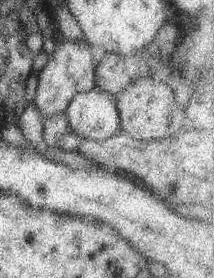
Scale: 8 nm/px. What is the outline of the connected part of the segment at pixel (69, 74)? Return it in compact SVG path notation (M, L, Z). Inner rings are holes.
M64 39L54 47L52 55L39 71L36 98L33 100L44 121L52 115L64 114L74 95L95 89L95 65L94 49L86 39L83 43Z

